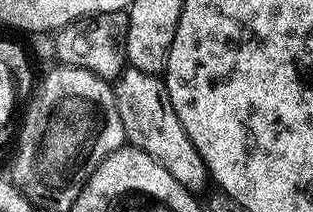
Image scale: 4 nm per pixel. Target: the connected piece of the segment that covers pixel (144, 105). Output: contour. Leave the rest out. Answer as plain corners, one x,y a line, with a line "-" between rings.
125,69
114,86
118,116
122,116
124,137
136,149
146,152
178,184
193,192
200,192
210,182
208,166
200,153
194,148
190,136
186,136
186,128
182,128
182,120
178,120
178,112
170,104
170,92
166,88
163,77
147,74
141,70

